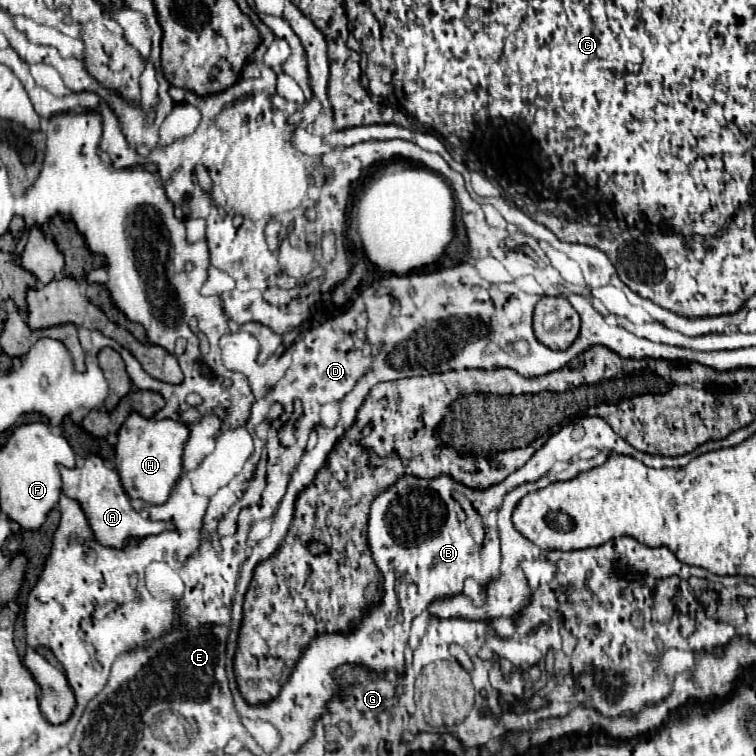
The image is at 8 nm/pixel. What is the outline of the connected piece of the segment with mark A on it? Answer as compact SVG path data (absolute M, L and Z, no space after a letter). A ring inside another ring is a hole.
M89 454L83 466L75 466L75 468L63 466L61 478L63 478L63 492L69 498L79 498L79 502L83 502L83 510L87 510L87 518L91 522L95 538L99 538L99 542L107 546L123 546L127 536L149 536L171 530L169 522L153 522L141 518L141 514L133 510L129 496L121 488L117 472L113 468L107 468L105 462L95 454Z

